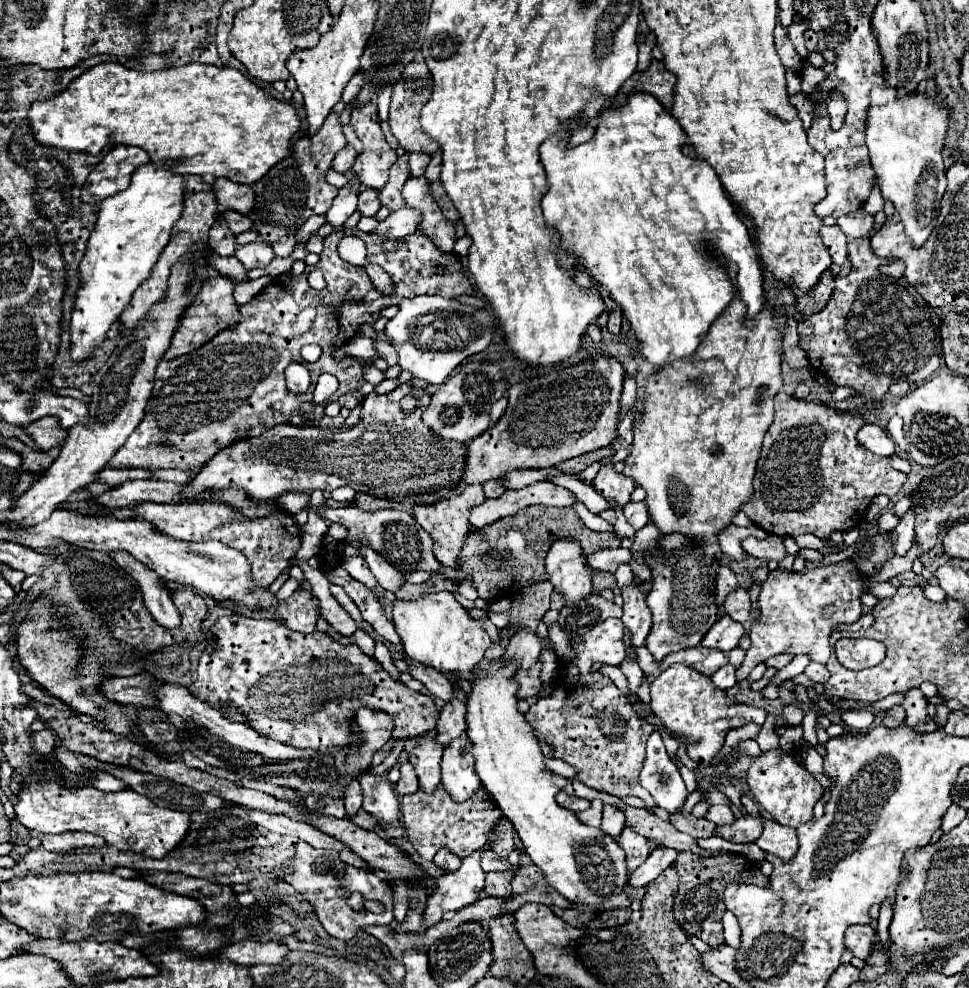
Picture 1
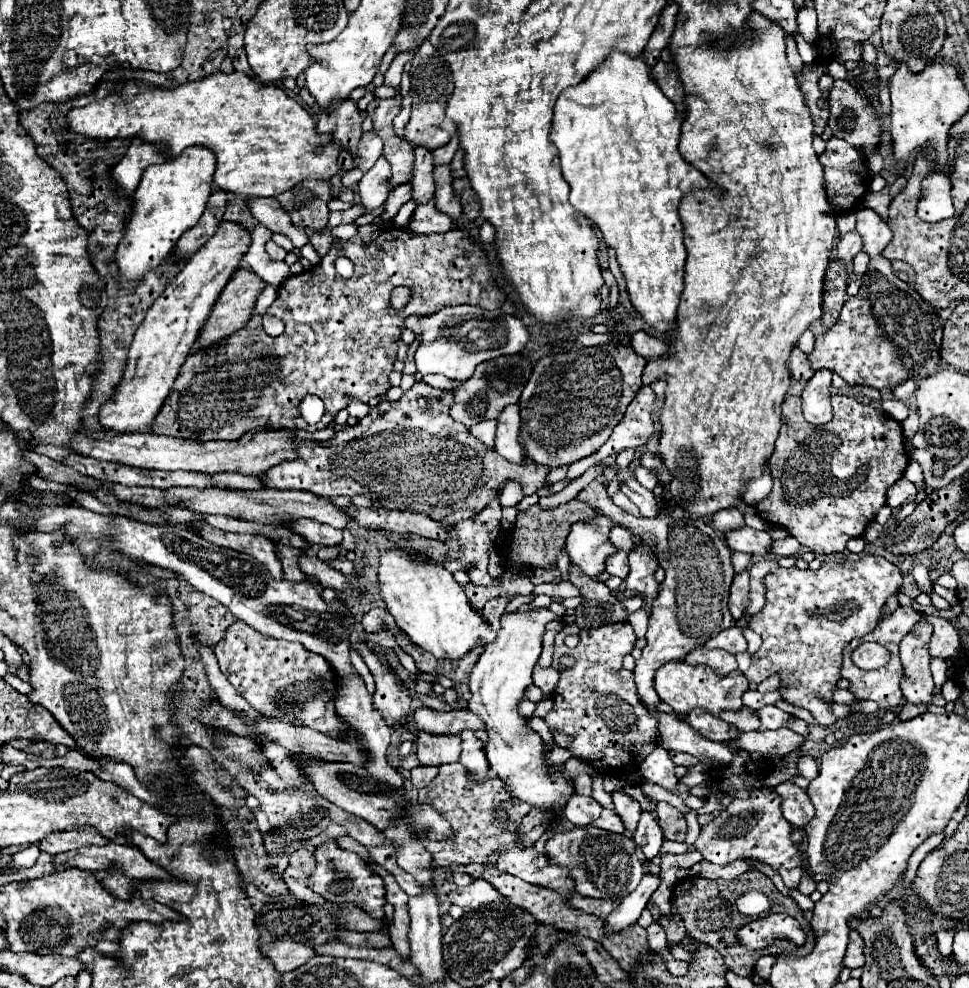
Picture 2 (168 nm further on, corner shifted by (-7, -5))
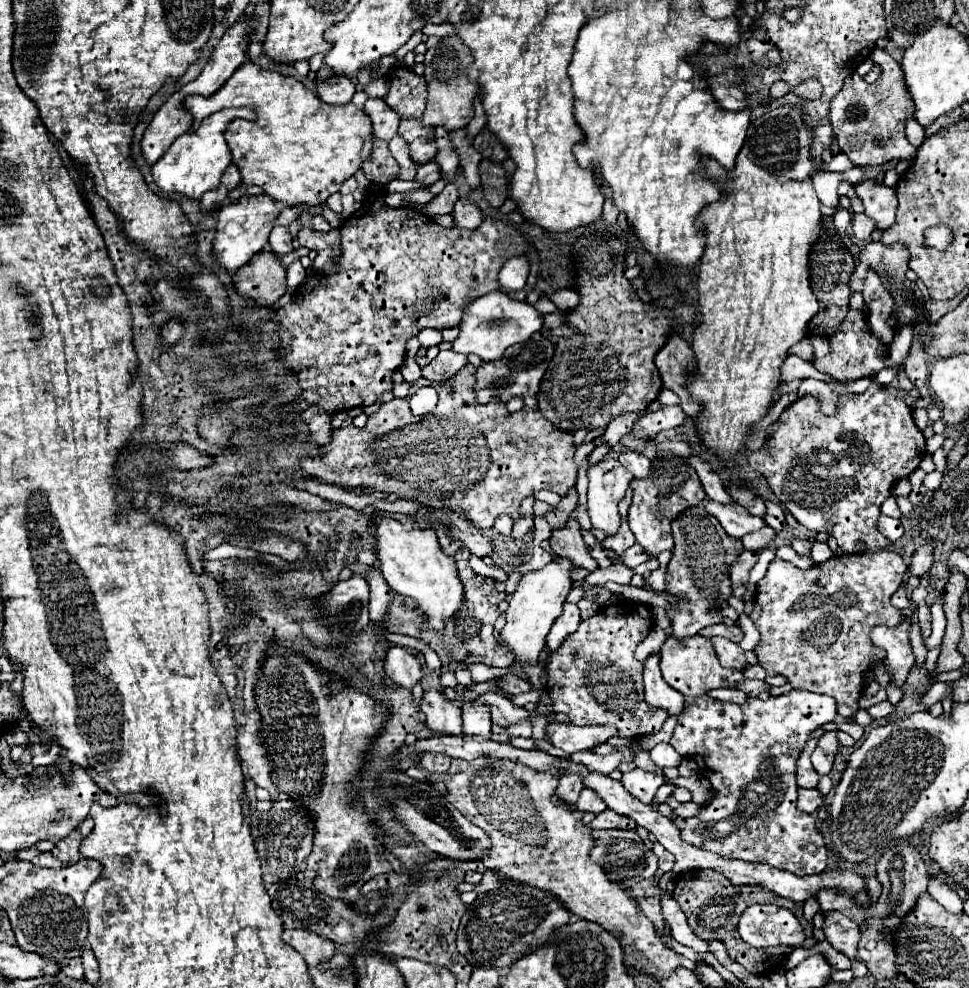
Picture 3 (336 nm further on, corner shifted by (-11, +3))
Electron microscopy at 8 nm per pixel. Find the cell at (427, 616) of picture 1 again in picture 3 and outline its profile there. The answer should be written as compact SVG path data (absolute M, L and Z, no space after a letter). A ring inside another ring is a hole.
M376 511L376 541L378 541L378 561L384 579L390 589L398 595L408 595L418 601L418 609L428 615L428 621L434 629L442 631L444 623L460 609L464 603L464 587L458 579L454 557L444 553L436 533L430 525L424 525L414 515L400 515L388 511Z

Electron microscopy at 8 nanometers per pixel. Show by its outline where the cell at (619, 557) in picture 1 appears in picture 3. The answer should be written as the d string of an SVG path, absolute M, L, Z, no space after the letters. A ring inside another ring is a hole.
M638 543L632 545L630 549L626 549L622 555L622 563L628 567L636 567L640 563L646 563L648 559L650 559L650 555L646 555L646 551L642 551L642 547L638 547Z

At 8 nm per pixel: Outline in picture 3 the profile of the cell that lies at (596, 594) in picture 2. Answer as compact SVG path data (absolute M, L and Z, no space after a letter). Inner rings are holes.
M568 519L564 529L558 529L558 531L552 533L550 545L552 545L554 555L566 557L578 567L584 567L588 571L598 569L598 563L590 557L588 545L584 543L584 539L580 535L580 525L574 519Z

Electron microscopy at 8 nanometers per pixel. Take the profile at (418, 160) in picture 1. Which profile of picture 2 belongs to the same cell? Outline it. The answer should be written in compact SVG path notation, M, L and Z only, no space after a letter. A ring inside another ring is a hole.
M454 135L454 137L448 141L446 147L432 151L434 165L446 165L446 163L450 163L452 157L454 157L454 153L456 153L456 149L458 149L458 135Z

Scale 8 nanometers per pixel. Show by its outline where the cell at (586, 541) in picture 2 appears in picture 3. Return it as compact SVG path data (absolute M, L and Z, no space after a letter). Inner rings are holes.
M602 459L588 467L588 515L594 527L616 535L620 529L618 503L624 499L632 475L618 459Z

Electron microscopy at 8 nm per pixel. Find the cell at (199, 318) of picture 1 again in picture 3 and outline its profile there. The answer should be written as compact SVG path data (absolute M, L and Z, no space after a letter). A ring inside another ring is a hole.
M260 251L250 259L250 263L256 263L256 277L252 277L254 265L246 265L244 269L248 279L234 281L238 293L242 297L256 299L260 305L274 305L288 291L284 263L272 251Z

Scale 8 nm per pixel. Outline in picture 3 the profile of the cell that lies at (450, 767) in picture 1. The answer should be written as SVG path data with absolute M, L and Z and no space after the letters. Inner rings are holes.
M474 701L462 703L462 731L466 735L480 735L484 739L490 739L490 725L490 707Z

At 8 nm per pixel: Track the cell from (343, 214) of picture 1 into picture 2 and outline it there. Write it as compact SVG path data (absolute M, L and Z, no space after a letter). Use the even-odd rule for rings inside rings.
M380 157L376 165L370 171L366 171L364 177L360 179L358 195L360 195L360 205L364 207L366 213L378 209L386 201L392 189L388 179L390 179L390 165L384 157Z

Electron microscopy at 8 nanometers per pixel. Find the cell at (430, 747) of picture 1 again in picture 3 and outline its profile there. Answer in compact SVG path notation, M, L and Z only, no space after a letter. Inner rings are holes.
M426 689L420 701L420 709L426 715L426 725L442 735L462 735L460 707L448 701L438 689Z

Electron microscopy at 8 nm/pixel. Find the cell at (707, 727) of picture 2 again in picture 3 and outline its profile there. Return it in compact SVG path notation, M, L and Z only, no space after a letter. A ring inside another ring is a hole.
M796 689L780 697L748 697L748 701L742 705L722 703L712 699L710 695L688 697L684 711L678 715L670 745L682 757L696 761L698 771L710 781L714 797L710 799L710 803L700 807L696 817L686 819L686 825L680 829L680 837L694 847L718 853L722 857L768 863L794 875L822 873L828 867L828 849L814 817L798 811L796 807L796 761L804 751L810 733L826 723L836 721L836 717L838 709L832 697Z

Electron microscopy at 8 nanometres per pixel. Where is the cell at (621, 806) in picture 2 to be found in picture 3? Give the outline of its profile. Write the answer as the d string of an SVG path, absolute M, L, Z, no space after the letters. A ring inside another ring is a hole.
M638 767L622 775L624 789L642 803L652 803L658 787L662 783L664 783L662 775L650 773L650 771L644 771L644 769L638 769Z

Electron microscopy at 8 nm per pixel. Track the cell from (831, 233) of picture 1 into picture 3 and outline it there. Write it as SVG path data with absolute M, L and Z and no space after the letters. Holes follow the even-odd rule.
M854 215L854 219L852 219L852 229L854 229L854 235L856 235L858 239L870 241L870 235L872 235L872 231L874 231L876 227L874 227L874 221L872 221L870 217L866 217L866 215Z

